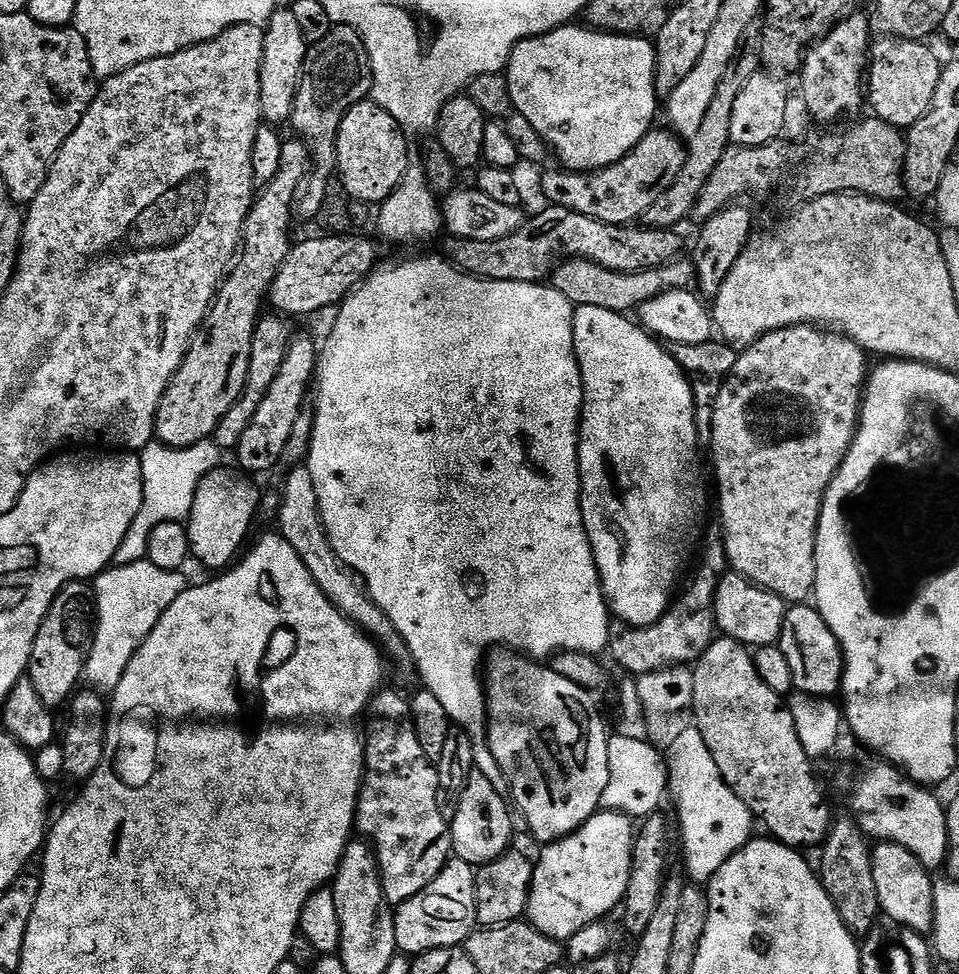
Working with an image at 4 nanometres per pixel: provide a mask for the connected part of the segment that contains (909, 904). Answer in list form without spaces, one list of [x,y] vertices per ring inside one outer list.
[[[880,842],[871,849],[874,888],[877,891],[879,911],[896,924],[901,924],[901,929],[911,930],[921,934],[927,933],[932,927],[932,898],[934,883],[930,877],[929,869],[920,863],[910,850],[897,844]]]

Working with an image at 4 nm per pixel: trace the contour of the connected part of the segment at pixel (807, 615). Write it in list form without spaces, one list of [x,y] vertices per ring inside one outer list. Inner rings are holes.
[[[804,602],[789,607],[782,622],[778,647],[786,658],[786,666],[790,666],[792,687],[797,693],[832,698],[841,691],[844,682],[844,651],[815,607]]]

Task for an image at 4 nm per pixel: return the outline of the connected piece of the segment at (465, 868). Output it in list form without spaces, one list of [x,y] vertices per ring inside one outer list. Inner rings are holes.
[[[449,859],[430,886],[395,909],[394,938],[397,949],[405,957],[415,958],[439,948],[459,948],[467,941],[478,924],[476,873],[477,869],[465,860]]]

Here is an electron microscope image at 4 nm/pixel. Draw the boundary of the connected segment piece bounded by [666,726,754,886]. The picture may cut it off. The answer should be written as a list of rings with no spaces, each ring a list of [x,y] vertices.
[[[687,726],[682,734],[666,749],[666,763],[668,767],[668,792],[671,799],[676,799],[676,816],[680,819],[680,836],[684,839],[684,868],[688,871],[687,879],[693,885],[704,886],[712,879],[718,870],[738,850],[742,850],[753,839],[752,811],[744,805],[742,798],[730,790],[728,783],[722,778],[706,742],[702,742],[702,734],[694,726]]]

